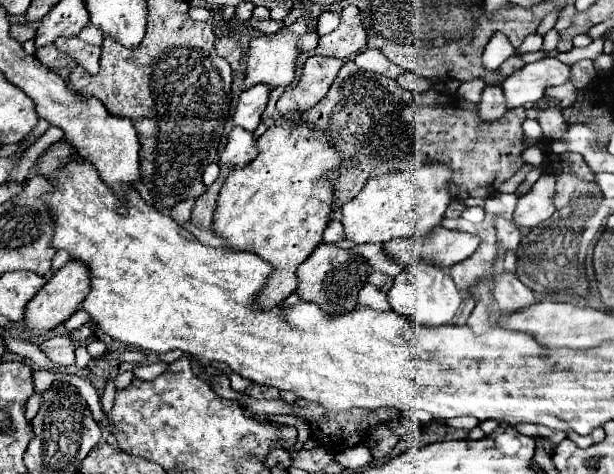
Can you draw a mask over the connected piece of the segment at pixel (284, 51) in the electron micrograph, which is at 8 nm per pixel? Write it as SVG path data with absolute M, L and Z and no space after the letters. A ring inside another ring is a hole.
M306 18L296 20L292 26L284 26L282 30L262 36L262 38L254 38L248 42L248 50L244 56L244 64L246 64L246 72L244 72L244 84L242 90L248 90L256 84L268 84L270 90L278 88L278 86L290 86L290 82L294 80L294 62L296 62L296 42L302 34L310 32Z

